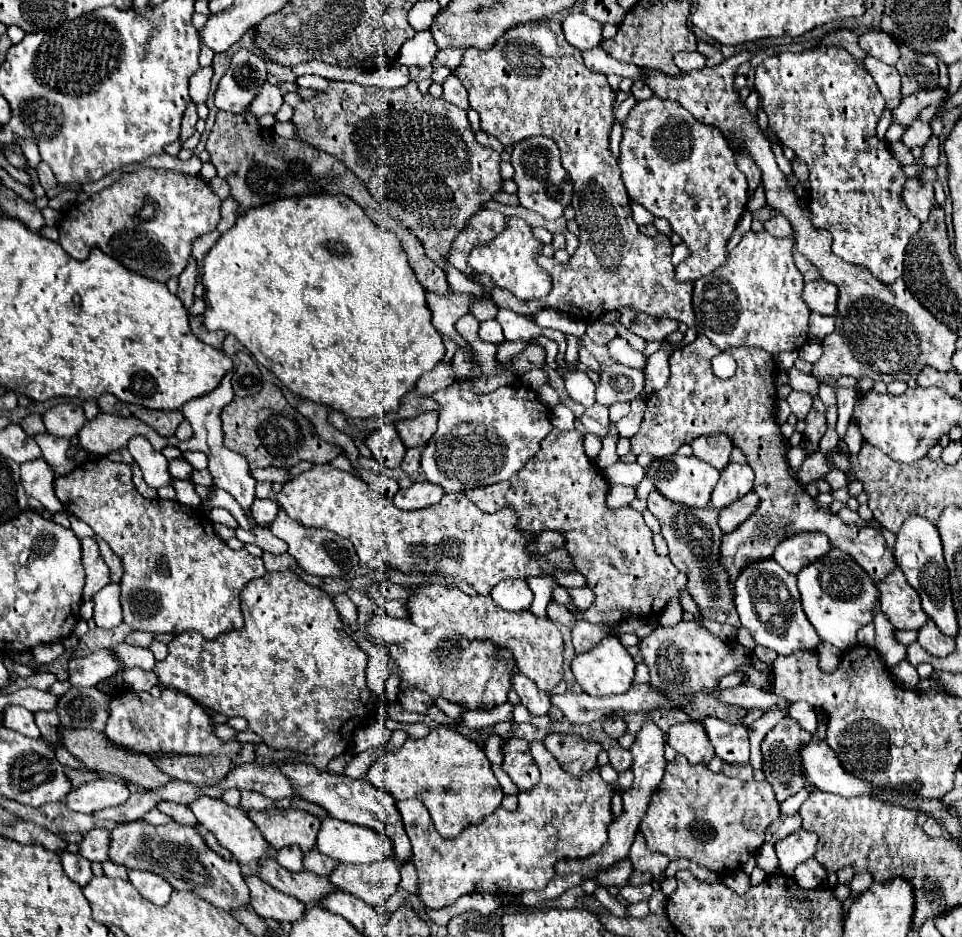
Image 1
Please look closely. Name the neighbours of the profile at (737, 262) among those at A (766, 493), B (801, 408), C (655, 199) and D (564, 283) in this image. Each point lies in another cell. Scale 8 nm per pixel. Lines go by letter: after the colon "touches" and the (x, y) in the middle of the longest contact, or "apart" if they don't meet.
A: touches (754, 346)
B: apart
C: touches (713, 270)
D: touches (691, 303)

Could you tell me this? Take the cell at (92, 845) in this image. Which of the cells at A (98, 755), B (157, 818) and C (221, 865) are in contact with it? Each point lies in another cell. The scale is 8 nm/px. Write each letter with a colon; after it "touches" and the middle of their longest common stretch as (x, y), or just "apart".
A: apart
B: apart
C: touches (108, 845)

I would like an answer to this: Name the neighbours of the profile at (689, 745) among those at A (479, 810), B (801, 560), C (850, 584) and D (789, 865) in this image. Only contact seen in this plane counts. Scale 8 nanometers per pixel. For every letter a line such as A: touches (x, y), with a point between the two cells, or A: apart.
A: apart
B: apart
C: apart
D: apart

